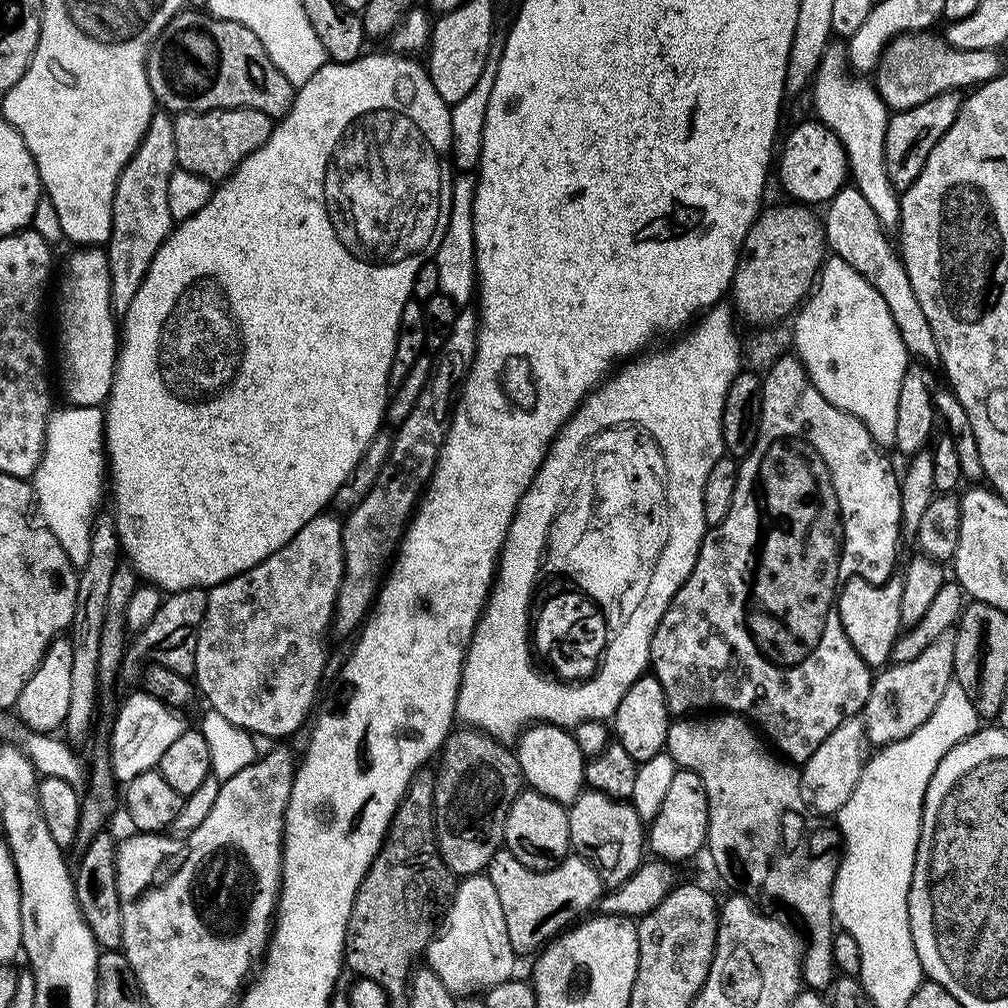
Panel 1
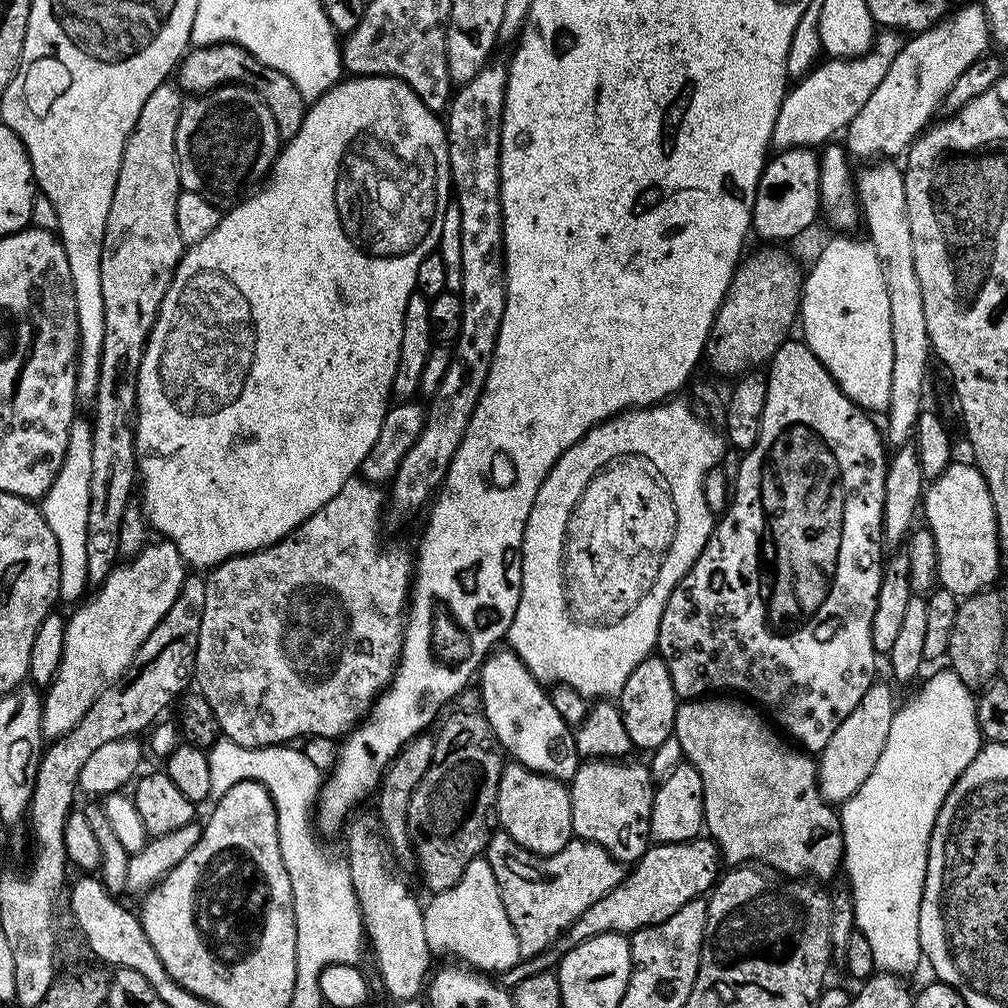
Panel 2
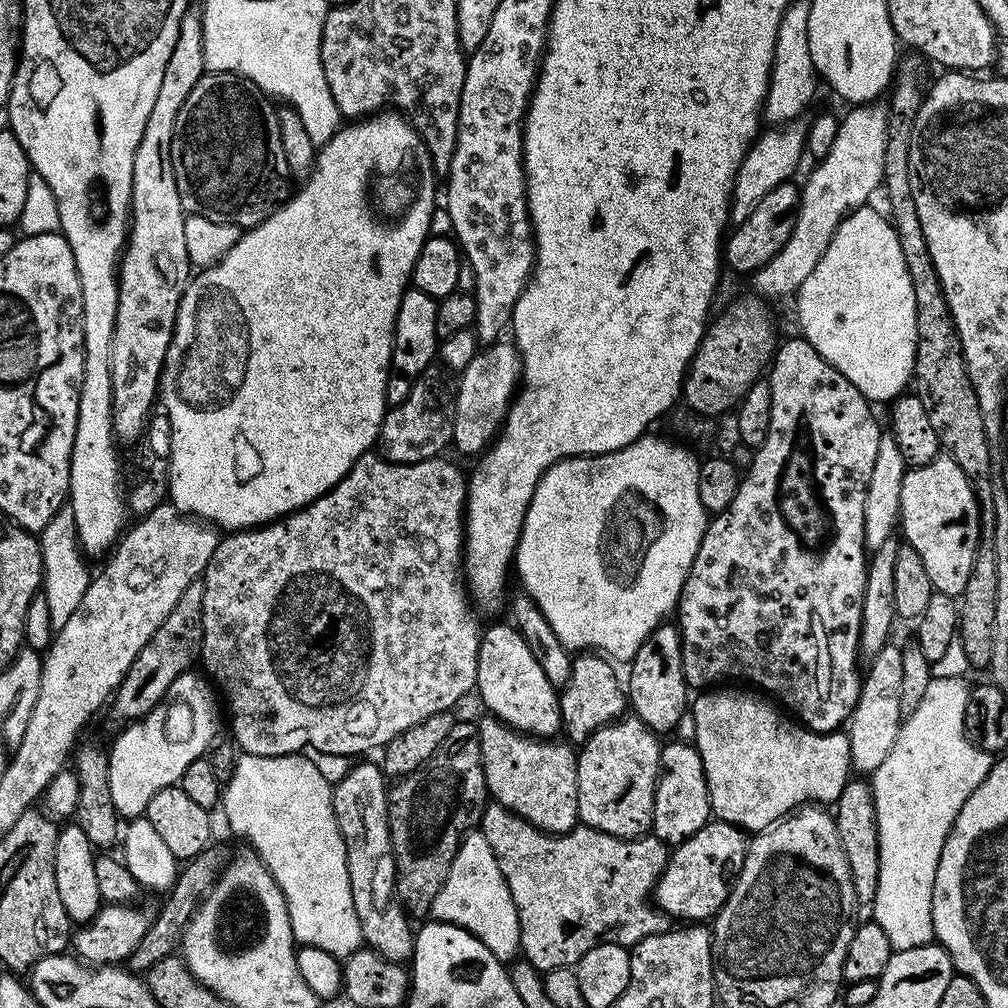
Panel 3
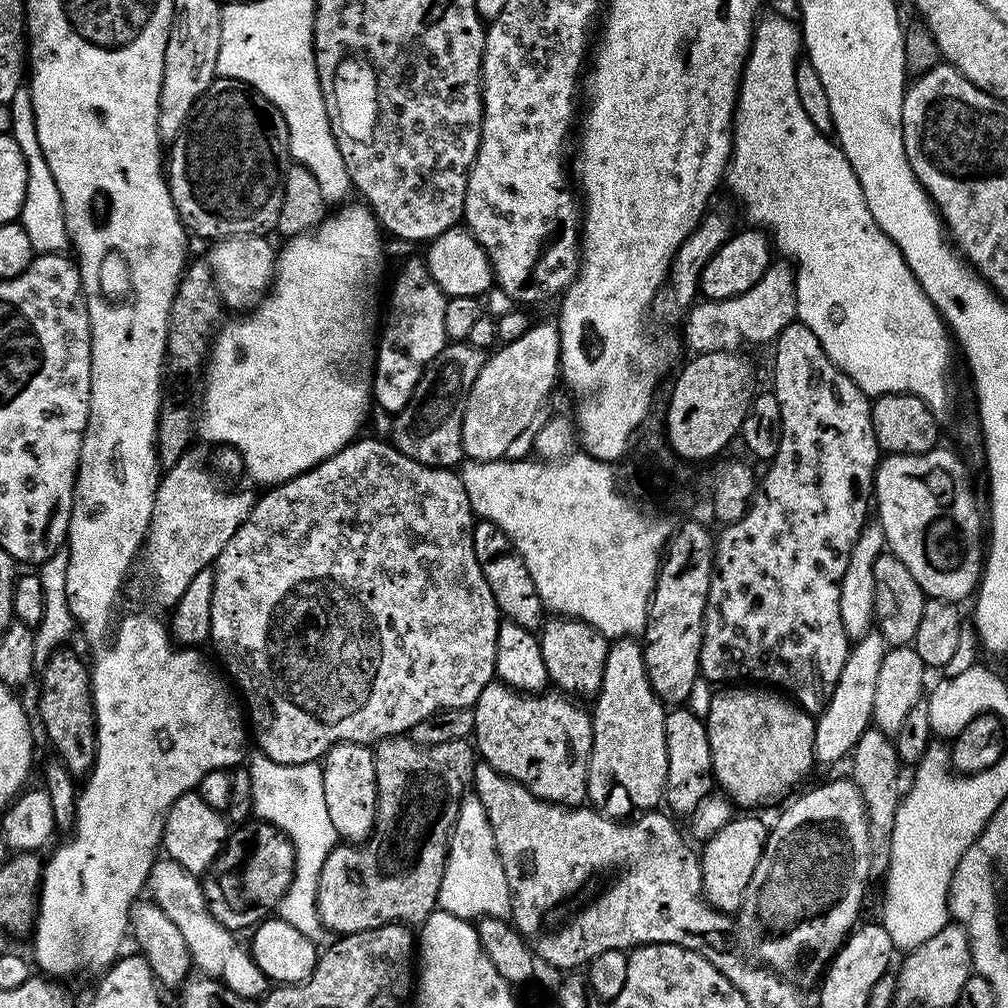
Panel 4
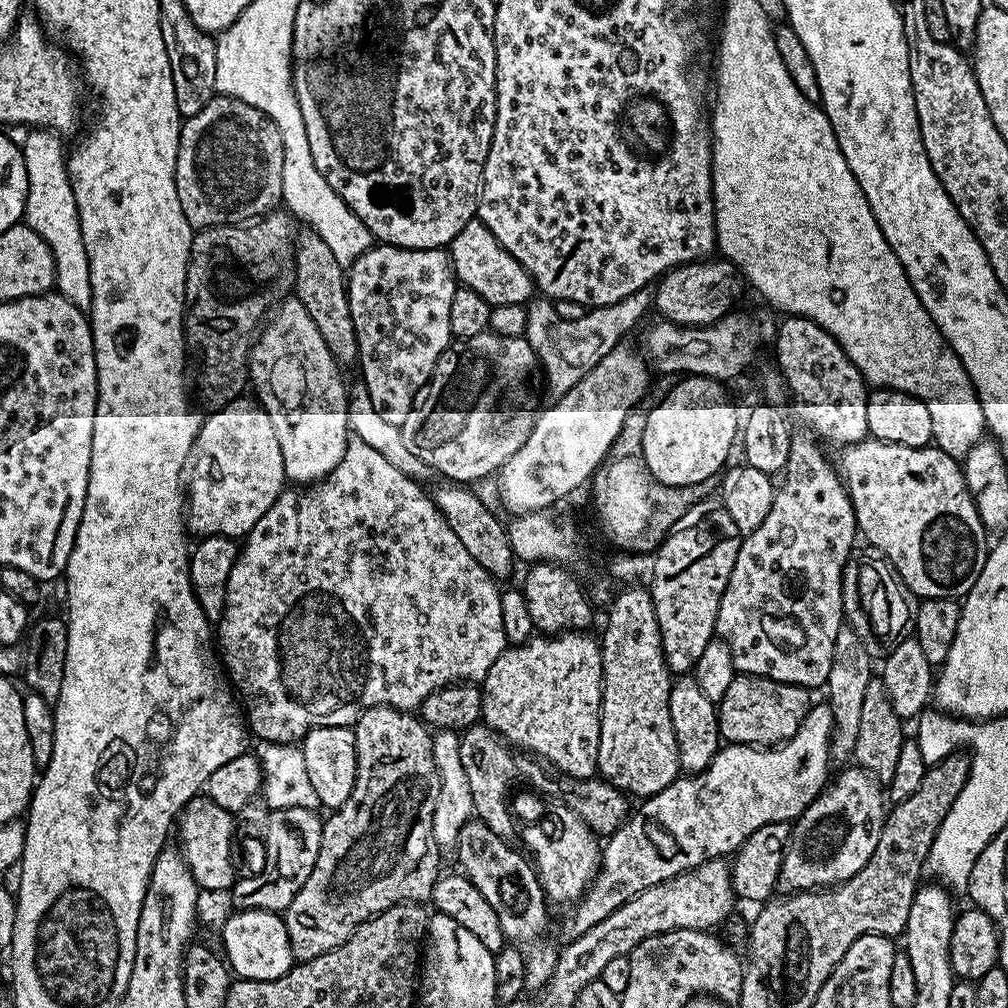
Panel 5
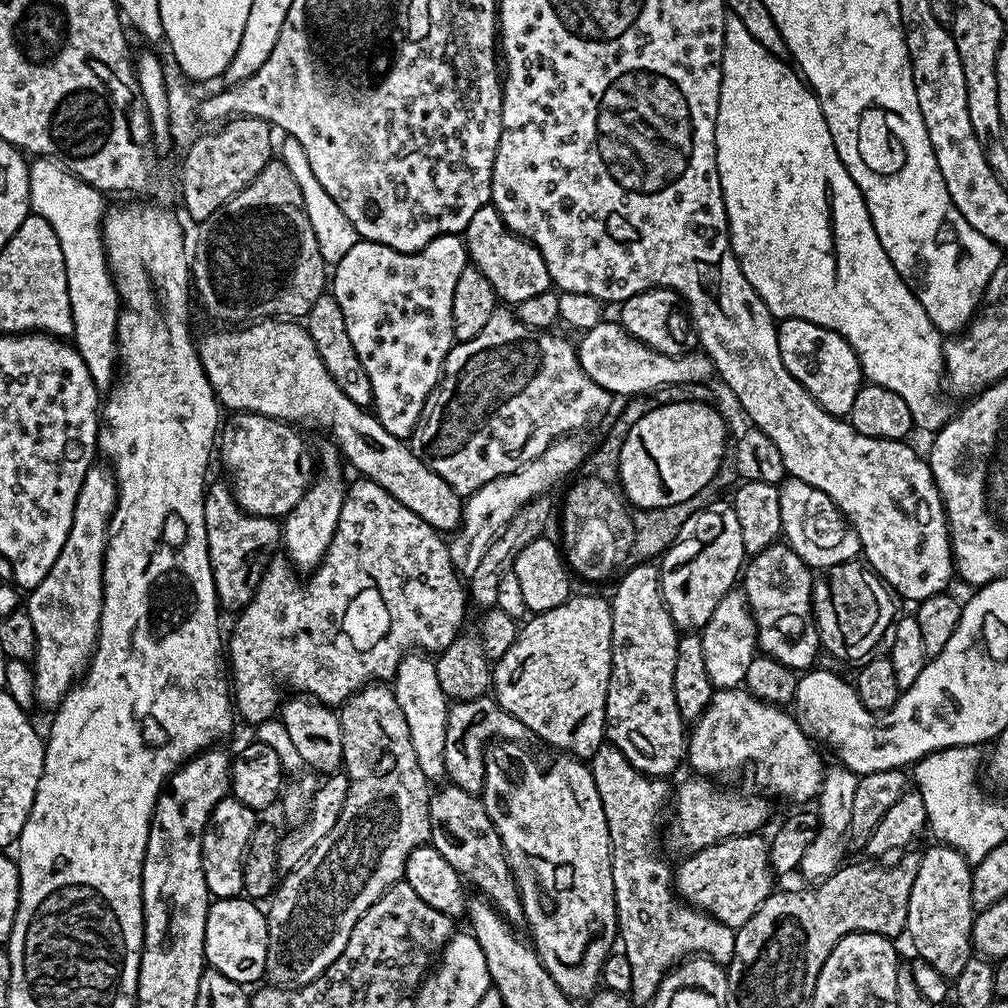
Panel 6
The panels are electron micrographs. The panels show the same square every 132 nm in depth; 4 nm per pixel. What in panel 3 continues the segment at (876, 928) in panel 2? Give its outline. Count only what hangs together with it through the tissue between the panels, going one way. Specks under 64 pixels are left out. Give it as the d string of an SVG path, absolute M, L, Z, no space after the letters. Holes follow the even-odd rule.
M956 676L933 678L930 686L926 686L926 695L918 710L903 717L900 733L890 754L886 754L886 762L870 776L878 830L878 886L871 919L880 927L883 939L888 939L898 952L933 943L932 895L942 846L954 826L954 818L958 818L958 810L962 810L966 798L970 798L986 774L990 774L994 763L993 753L975 748L964 732L969 691L969 685L964 685Z

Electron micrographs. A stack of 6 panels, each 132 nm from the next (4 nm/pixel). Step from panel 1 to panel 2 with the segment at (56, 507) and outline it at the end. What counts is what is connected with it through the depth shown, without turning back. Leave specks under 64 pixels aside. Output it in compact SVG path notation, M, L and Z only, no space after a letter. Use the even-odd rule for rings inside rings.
M77 418L72 421L66 458L50 486L50 490L42 498L42 511L50 530L54 530L54 538L58 538L58 554L60 555L60 600L79 601L85 595L84 588L89 587L86 574L86 514L90 514L90 450L92 449L92 426L87 419Z

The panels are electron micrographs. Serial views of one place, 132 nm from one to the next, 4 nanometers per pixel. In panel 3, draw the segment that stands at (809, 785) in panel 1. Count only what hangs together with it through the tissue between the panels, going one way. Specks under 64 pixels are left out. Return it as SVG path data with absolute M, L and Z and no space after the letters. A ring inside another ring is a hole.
M889 642L878 654L870 660L869 668L862 676L860 697L852 718L846 728L850 742L852 767L857 773L871 774L882 762L886 762L886 754L894 746L900 733L902 713L900 699L902 698L902 651L895 648L895 643ZM860 771L860 772L859 772ZM865 772L865 773L864 773Z

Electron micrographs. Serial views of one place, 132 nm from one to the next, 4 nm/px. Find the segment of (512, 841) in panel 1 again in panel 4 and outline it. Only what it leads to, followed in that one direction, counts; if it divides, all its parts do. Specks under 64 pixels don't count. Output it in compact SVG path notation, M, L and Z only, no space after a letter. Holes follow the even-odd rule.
M487 684L472 705L474 714L474 748L483 763L494 766L498 774L526 786L530 794L551 804L575 808L588 800L588 759L592 749L592 718L589 709L579 708L575 699L556 690L543 694L525 694L507 684Z

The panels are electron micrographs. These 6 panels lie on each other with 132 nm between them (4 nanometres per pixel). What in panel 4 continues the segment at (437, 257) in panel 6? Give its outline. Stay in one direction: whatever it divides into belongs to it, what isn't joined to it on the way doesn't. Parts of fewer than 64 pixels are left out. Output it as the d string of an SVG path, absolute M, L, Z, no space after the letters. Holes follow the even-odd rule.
M423 259L408 260L401 266L392 284L392 293L389 296L387 293L386 311L378 328L372 398L381 413L395 414L404 409L414 394L416 383L428 368L428 363L444 348L448 340L447 301L448 297L430 276L430 270Z

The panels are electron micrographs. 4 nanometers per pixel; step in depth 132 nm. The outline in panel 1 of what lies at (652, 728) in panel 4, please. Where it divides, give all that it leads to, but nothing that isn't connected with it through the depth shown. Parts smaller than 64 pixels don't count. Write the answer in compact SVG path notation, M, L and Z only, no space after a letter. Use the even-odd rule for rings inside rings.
M585 790L568 808L568 825L571 851L594 866L605 889L622 886L626 878L640 869L646 856L646 824L630 803L615 800L601 792Z

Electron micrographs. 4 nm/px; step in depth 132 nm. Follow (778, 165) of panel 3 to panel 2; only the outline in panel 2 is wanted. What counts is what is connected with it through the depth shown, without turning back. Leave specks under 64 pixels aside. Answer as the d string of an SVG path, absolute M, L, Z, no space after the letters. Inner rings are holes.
M884 30L873 39L871 48L863 56L855 58L828 58L817 63L789 87L774 122L771 147L811 148L823 146L847 129L858 110L866 106L866 98L878 90L878 82L886 78L890 62L900 53L902 36L896 30Z

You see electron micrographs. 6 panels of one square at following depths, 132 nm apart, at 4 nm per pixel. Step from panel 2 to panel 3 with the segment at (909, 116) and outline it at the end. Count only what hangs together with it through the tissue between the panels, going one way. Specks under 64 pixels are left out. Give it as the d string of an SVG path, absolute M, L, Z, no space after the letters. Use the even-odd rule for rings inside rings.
M856 106L848 110L852 112L842 116L838 126L838 134L834 137L834 146L830 146L830 154L822 157L817 163L820 165L809 174L808 181L802 184L800 209L796 215L794 230L790 234L790 238L784 243L782 250L778 254L774 254L774 258L770 258L770 262L757 268L751 277L752 284L756 287L753 289L759 295L765 298L773 298L772 296L795 297L802 282L806 282L806 278L810 278L814 266L818 266L822 254L826 254L826 246L830 246L830 242L845 216L849 212L856 211L857 208L865 207L871 201L868 199L883 185L889 113L885 109L883 112L882 109L876 107L880 106Z

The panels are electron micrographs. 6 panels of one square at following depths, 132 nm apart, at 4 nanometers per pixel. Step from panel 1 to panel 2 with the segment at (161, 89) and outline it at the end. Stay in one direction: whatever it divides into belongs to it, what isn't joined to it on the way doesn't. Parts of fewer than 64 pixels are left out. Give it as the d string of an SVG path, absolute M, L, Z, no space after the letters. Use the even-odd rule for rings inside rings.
M205 44L193 47L181 59L174 76L179 87L188 94L208 92L211 88L218 88L222 84L245 84L266 101L270 114L274 114L274 122L281 137L291 138L294 134L298 134L304 121L306 101L298 86L294 86L294 82L290 82L286 74L258 62L258 58L251 56L240 44Z

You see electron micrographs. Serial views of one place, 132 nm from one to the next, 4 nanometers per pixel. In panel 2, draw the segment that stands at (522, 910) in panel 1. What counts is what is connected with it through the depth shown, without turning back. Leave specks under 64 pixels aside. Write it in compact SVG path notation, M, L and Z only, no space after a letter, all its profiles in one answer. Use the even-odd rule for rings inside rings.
M496 830L488 840L486 859L490 870L494 870L500 897L506 906L510 926L514 926L520 955L524 958L536 956L542 950L552 947L553 942L578 919L582 910L586 910L586 906L594 906L594 902L606 895L610 887L609 881L604 881L604 867L610 864L608 851L585 840L574 838L561 852L553 856L535 856L518 846L514 838L510 838L502 830Z

